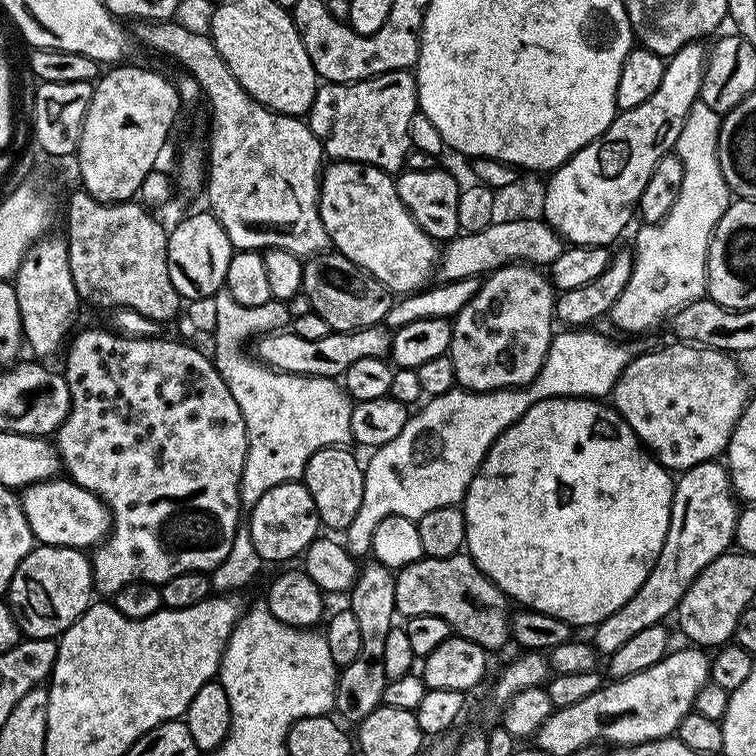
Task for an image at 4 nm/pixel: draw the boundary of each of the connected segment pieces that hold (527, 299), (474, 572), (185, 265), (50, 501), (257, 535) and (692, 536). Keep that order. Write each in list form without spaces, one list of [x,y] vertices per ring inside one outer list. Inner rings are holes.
[[[522,263],[508,264],[505,268],[498,268],[494,272],[488,273],[483,277],[480,289],[470,302],[466,303],[464,309],[457,313],[452,320],[452,347],[450,355],[454,362],[454,374],[459,387],[469,392],[495,392],[498,388],[511,388],[513,386],[523,386],[530,383],[538,374],[538,370],[542,370],[544,359],[548,353],[548,347],[554,335],[554,309],[556,306],[556,296],[554,295],[554,287],[552,281],[539,267],[529,266]]]
[[[467,554],[446,558],[425,556],[423,560],[399,569],[396,572],[394,602],[397,613],[404,618],[418,614],[434,614],[434,618],[446,618],[455,635],[481,644],[485,650],[500,648],[504,643],[509,643],[509,597]]]
[[[203,211],[193,216],[185,215],[180,224],[168,233],[170,282],[174,282],[174,290],[178,290],[181,298],[188,302],[215,296],[224,288],[226,266],[230,266],[234,251],[226,230],[222,230],[211,211]]]
[[[53,478],[31,484],[19,493],[19,507],[24,509],[33,541],[59,548],[92,550],[107,537],[112,527],[112,513],[90,490],[67,478]]]
[[[302,482],[283,484],[274,486],[274,490],[266,490],[266,494],[262,494],[262,498],[258,498],[258,502],[251,505],[250,512],[252,512],[252,517],[249,518],[248,524],[246,520],[246,530],[250,538],[254,538],[254,550],[258,550],[260,559],[264,562],[292,560],[295,556],[297,559],[308,549],[310,542],[316,539],[322,528],[320,515],[314,506],[314,498],[310,498],[310,490]]]
[[[707,460],[685,472],[675,481],[672,490],[672,505],[670,506],[670,526],[666,530],[666,542],[662,542],[662,550],[648,571],[646,582],[610,618],[595,625],[596,640],[594,647],[597,653],[611,654],[634,638],[646,626],[664,624],[675,613],[682,602],[682,594],[718,558],[723,552],[733,547],[736,539],[736,518],[738,515],[738,500],[732,491],[732,478],[727,467],[716,460]]]

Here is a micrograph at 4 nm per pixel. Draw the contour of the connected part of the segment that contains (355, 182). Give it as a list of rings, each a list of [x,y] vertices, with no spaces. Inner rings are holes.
[[[349,160],[329,163],[320,178],[320,217],[331,247],[378,278],[389,292],[419,292],[429,283],[432,272],[434,276],[437,241],[431,240],[414,222],[402,198],[398,198],[395,179],[382,169]]]

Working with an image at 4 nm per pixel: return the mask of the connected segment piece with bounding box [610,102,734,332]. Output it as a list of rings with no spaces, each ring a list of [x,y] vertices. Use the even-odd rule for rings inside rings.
[[[698,102],[690,106],[682,122],[682,134],[678,134],[674,149],[674,155],[682,162],[682,190],[678,190],[678,199],[662,222],[644,224],[637,230],[630,282],[618,294],[610,313],[610,320],[624,332],[648,332],[659,326],[663,316],[671,317],[690,302],[705,299],[708,247],[722,214],[734,199],[718,162],[721,119],[721,113]]]

